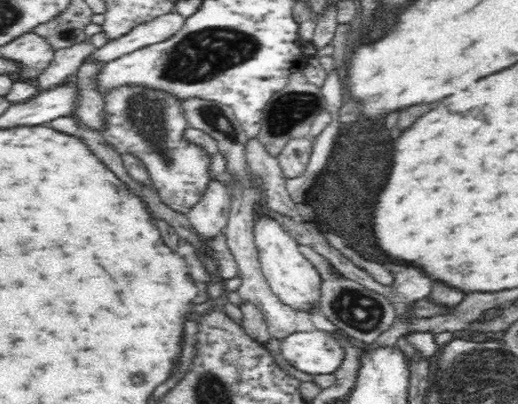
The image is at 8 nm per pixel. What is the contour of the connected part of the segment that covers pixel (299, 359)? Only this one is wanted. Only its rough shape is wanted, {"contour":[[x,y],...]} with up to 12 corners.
{"contour":[[322,330],[280,341],[284,358],[309,375],[336,373],[344,343]]}

